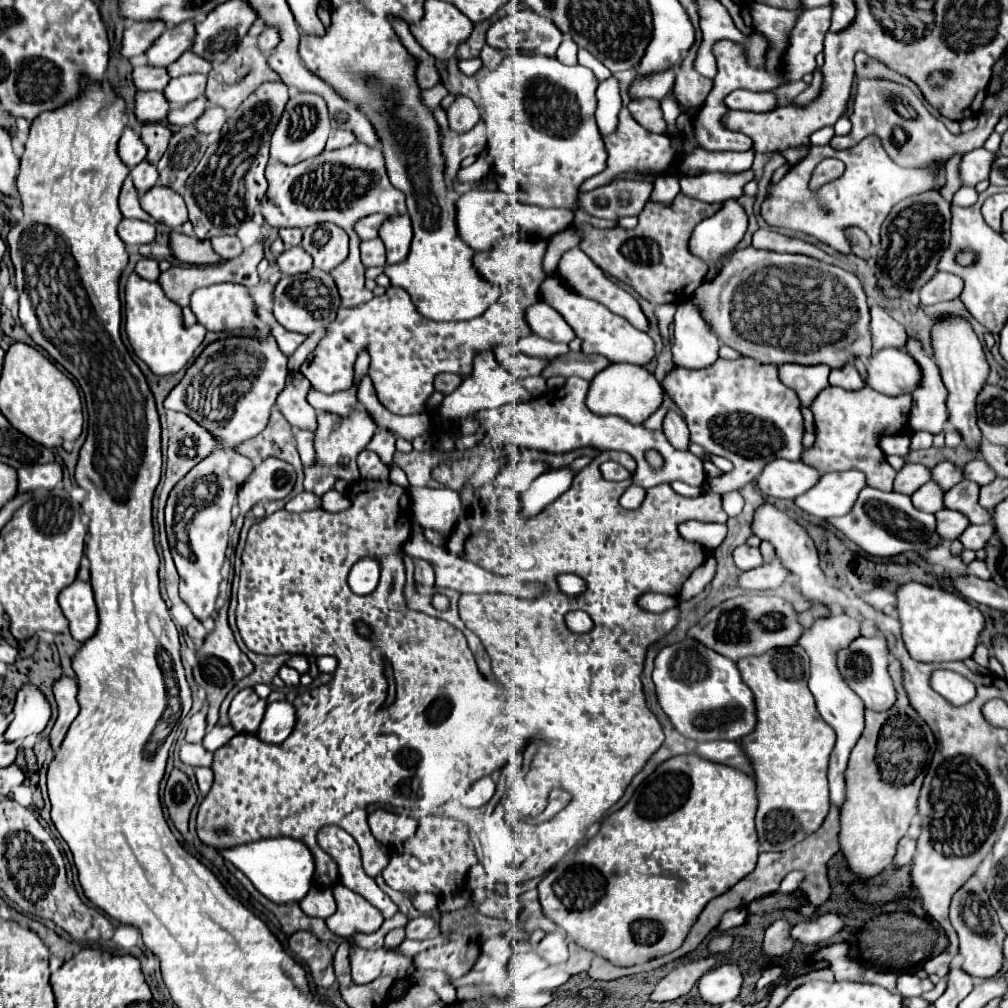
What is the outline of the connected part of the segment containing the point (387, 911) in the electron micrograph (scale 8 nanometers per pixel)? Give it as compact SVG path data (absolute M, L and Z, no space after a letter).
M335 825L323 827L319 833L319 845L323 845L323 849L337 861L341 883L347 889L351 889L351 891L363 895L367 901L371 901L371 905L375 905L383 913L385 919L389 919L397 913L397 907L389 899L389 895L385 895L377 887L375 879L363 871L359 847L347 831L343 831Z

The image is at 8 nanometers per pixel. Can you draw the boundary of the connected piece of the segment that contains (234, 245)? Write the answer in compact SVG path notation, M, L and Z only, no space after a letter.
M221 235L221 237L213 237L211 239L213 243L213 249L227 261L227 259L233 259L237 255L243 253L243 245L239 241L239 237L235 235Z

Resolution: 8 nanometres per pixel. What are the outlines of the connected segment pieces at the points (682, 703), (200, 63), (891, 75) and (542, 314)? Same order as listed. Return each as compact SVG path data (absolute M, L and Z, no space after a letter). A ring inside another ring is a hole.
M691 637L665 645L659 651L653 681L659 703L675 729L697 743L713 739L739 741L739 737L749 735L757 725L755 697L753 691L743 683L737 663Z
M187 51L183 53L183 57L179 57L175 63L171 63L167 67L167 71L171 73L171 77L181 77L181 75L189 75L189 73L203 73L207 75L213 69L211 61Z
M857 53L857 55L855 55L855 65L857 65L857 71L855 71L855 73L857 73L857 79L861 79L861 77L885 77L885 79L891 79L891 81L899 81L901 85L911 85L911 89L913 89L919 97L923 95L921 89L919 89L911 79L907 79L905 75L889 69L889 67L883 65L881 61L871 59L871 57L865 55L865 53Z
M531 305L525 311L525 319L531 327L533 333L537 333L539 337L545 337L549 341L573 341L575 333L573 329L567 325L567 321L561 317L561 313L557 313L553 307L549 305Z

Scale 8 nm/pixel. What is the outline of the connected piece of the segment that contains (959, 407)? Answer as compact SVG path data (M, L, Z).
M947 315L941 319L935 319L933 331L933 349L935 349L935 361L941 369L943 383L949 391L947 397L947 409L949 409L949 423L963 435L963 441L971 445L973 449L979 447L981 433L977 427L977 413L975 413L975 397L979 395L979 389L985 385L985 379L989 375L989 365L985 361L983 347L973 333L971 325L965 319L959 319L955 315Z

